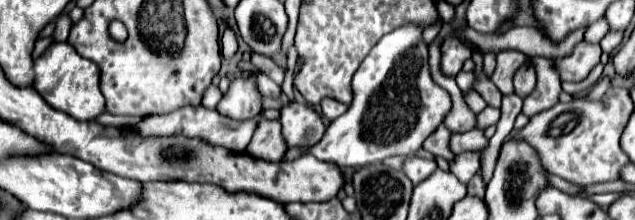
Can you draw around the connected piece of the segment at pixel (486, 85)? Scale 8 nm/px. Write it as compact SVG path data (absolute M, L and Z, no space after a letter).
M473 52L471 60L475 62L475 68L473 68L473 74L475 74L475 88L483 100L487 102L487 106L493 106L493 108L499 108L501 106L501 98L503 94L497 90L497 87L493 84L490 78L487 78L487 74L483 72L483 52Z

